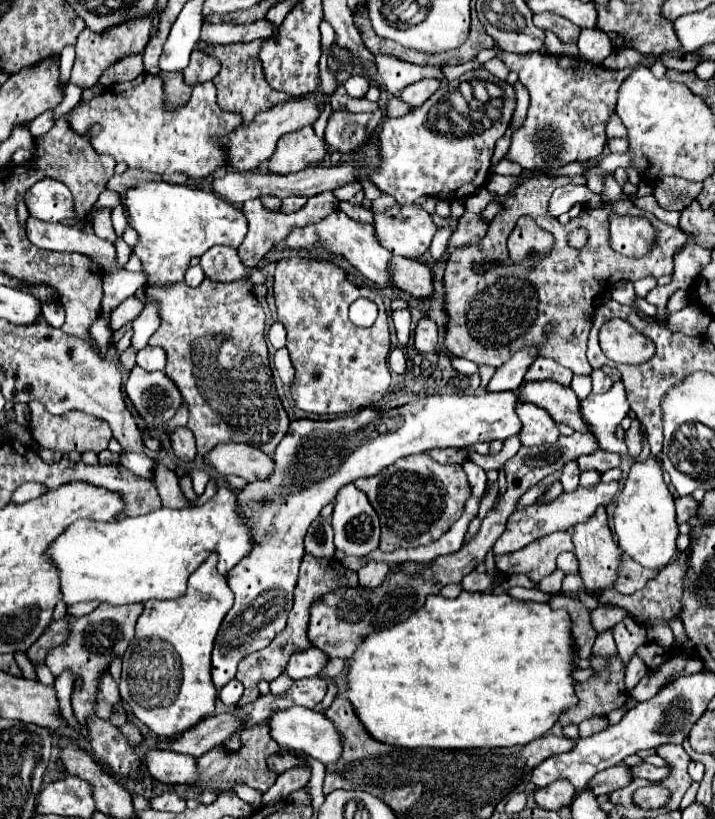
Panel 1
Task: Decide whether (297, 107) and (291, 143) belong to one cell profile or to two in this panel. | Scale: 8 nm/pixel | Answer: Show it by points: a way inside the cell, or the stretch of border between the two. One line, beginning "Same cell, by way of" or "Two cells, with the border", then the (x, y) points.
Two cells, with the border (265, 165), (276, 151), (278, 140), (282, 136), (296, 130), (301, 130), (304, 126), (312, 125)

